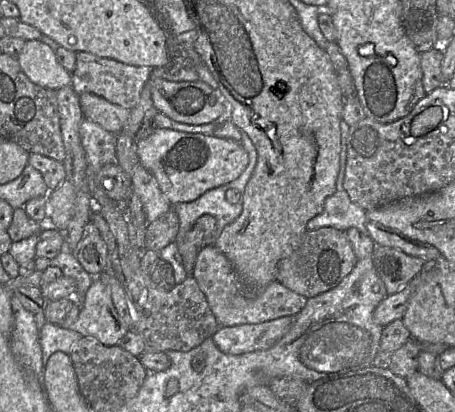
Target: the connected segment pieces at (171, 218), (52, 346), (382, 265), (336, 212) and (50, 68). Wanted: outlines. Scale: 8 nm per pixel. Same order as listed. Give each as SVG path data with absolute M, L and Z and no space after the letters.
M171 209L157 220L148 223L145 233L144 250L159 252L175 242L179 226L179 217Z
M46 322L39 329L43 368L49 357L56 351L70 354L73 345L83 336L76 330L64 329L58 324Z
M377 246L373 253L374 267L383 281L387 295L403 290L428 265L415 256L411 256L393 247Z
M342 120L340 128L342 131L342 156L336 181L336 192L326 198L323 211L308 221L306 225L307 230L331 227L341 231L346 231L349 228L357 228L360 231L365 231L365 226L368 222L366 211L350 200L349 195L343 187L347 161L346 141L350 126Z
M40 40L26 41L17 58L33 83L53 90L71 86L71 73L58 62L48 44Z

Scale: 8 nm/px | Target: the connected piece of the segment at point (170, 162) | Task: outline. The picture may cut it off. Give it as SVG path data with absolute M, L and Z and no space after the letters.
M155 129L138 144L141 165L156 179L169 203L176 205L198 199L207 191L237 179L248 165L243 145L229 139L200 133Z

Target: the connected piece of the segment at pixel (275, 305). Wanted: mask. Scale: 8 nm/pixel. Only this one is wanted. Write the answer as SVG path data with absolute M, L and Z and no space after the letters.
M206 246L199 250L192 277L205 295L219 327L259 324L286 316L295 317L308 300L277 280L261 287L249 278L242 277L225 254L215 246Z

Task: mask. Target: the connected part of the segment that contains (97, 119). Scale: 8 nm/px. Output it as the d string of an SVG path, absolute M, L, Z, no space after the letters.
M85 92L78 97L84 119L99 124L108 132L117 135L127 123L130 110L92 93Z

